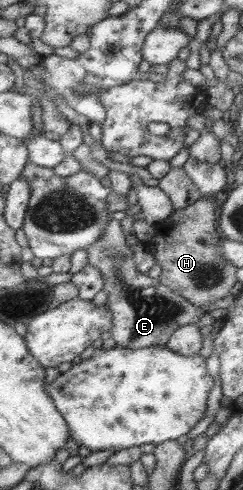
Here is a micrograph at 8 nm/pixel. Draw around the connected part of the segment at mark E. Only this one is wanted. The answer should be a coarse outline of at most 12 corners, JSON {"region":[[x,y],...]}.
{"region":[[119,221],[85,249],[114,347],[161,347],[204,311],[135,270]]}

